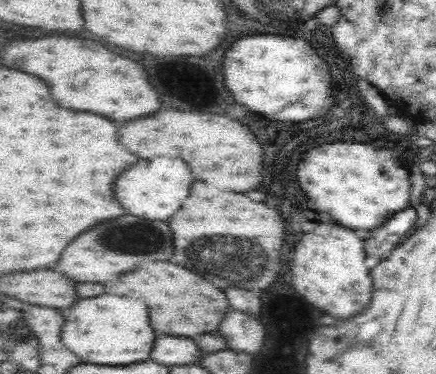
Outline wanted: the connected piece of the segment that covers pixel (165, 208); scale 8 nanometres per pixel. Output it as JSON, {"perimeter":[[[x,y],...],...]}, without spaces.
{"perimeter":[[[151,158],[137,160],[129,170],[119,174],[113,182],[113,196],[125,214],[139,216],[145,220],[165,220],[169,214],[177,212],[185,194],[189,192],[191,176],[181,160],[171,158]]]}

